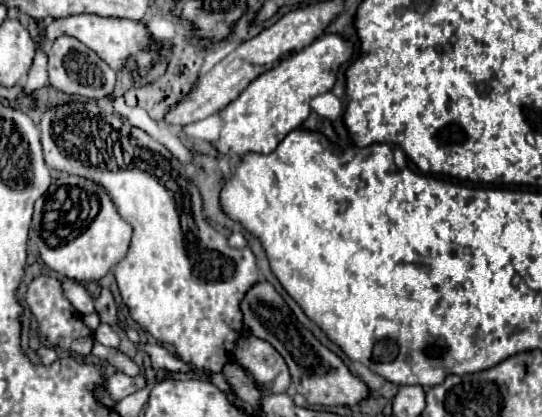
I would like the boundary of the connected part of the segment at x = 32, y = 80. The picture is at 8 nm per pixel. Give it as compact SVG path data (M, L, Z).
M38 48L36 56L34 56L34 64L32 64L32 70L28 74L28 80L24 84L24 94L32 94L34 90L40 90L48 86L48 72L46 72L46 52L42 48Z

